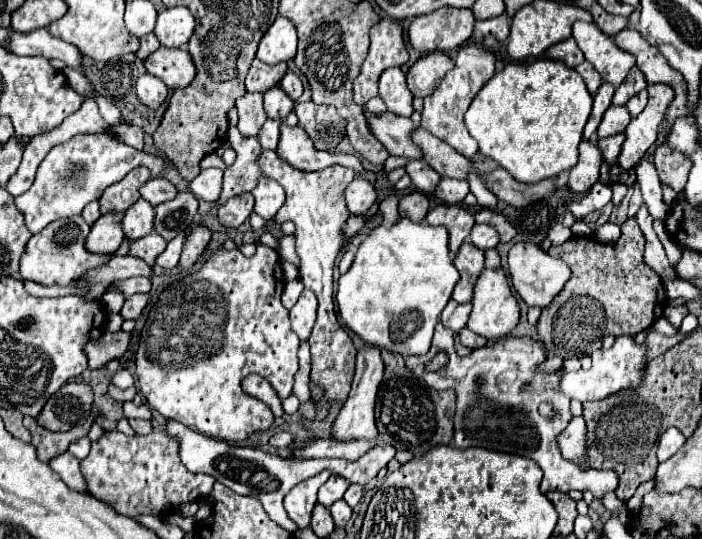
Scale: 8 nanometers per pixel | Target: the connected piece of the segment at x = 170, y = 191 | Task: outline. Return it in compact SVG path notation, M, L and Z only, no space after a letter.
M151 178L149 182L145 182L141 188L139 188L139 194L141 198L145 198L151 206L157 206L161 202L167 202L167 200L173 200L177 196L177 190L175 186L165 180L165 178Z

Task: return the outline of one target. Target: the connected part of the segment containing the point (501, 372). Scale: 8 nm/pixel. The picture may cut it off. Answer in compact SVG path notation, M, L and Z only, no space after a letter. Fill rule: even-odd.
M439 322L435 326L435 336L433 336L433 344L431 350L423 356L409 356L405 358L407 368L421 380L425 380L431 388L455 388L457 390L457 398L461 400L461 414L455 414L455 446L457 448L471 448L471 446L481 446L487 450L497 450L497 452L509 452L509 454L519 454L519 456L527 456L531 460L535 460L543 471L541 481L541 492L547 494L549 490L557 490L557 492L569 492L569 490L591 490L595 494L595 498L603 498L603 494L613 492L617 488L617 474L615 472L607 472L607 470L587 470L581 472L581 468L569 464L559 450L557 444L557 436L563 432L563 428L569 424L569 420L573 418L571 414L571 398L567 398L561 390L559 390L559 380L561 374L553 372L553 374L541 374L537 372L537 366L545 362L547 354L541 348L541 344L533 338L515 338L515 336L505 336L501 340L497 340L491 346L483 346L473 350L469 356L457 356L455 348L453 348L453 332L445 330L443 324ZM439 348L447 350L449 354L449 364L445 368L441 368L439 372L425 372L425 364L439 352ZM541 402L553 402L557 408L557 418L547 420L539 414L539 404Z

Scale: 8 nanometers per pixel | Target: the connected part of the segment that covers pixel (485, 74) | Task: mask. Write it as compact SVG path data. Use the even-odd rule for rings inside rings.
M467 42L459 48L455 68L441 80L439 88L425 98L425 108L421 112L421 126L429 130L433 136L441 138L449 146L453 146L463 156L473 156L477 152L477 142L471 138L469 130L465 128L463 116L473 100L473 96L481 90L481 86L495 74L495 56L493 52L485 50L481 44Z

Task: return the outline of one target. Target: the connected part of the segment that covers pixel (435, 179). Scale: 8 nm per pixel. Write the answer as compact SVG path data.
M411 160L405 168L407 168L407 174L409 174L411 182L417 188L425 190L427 194L433 194L435 192L441 176L429 164L425 164L425 160Z

